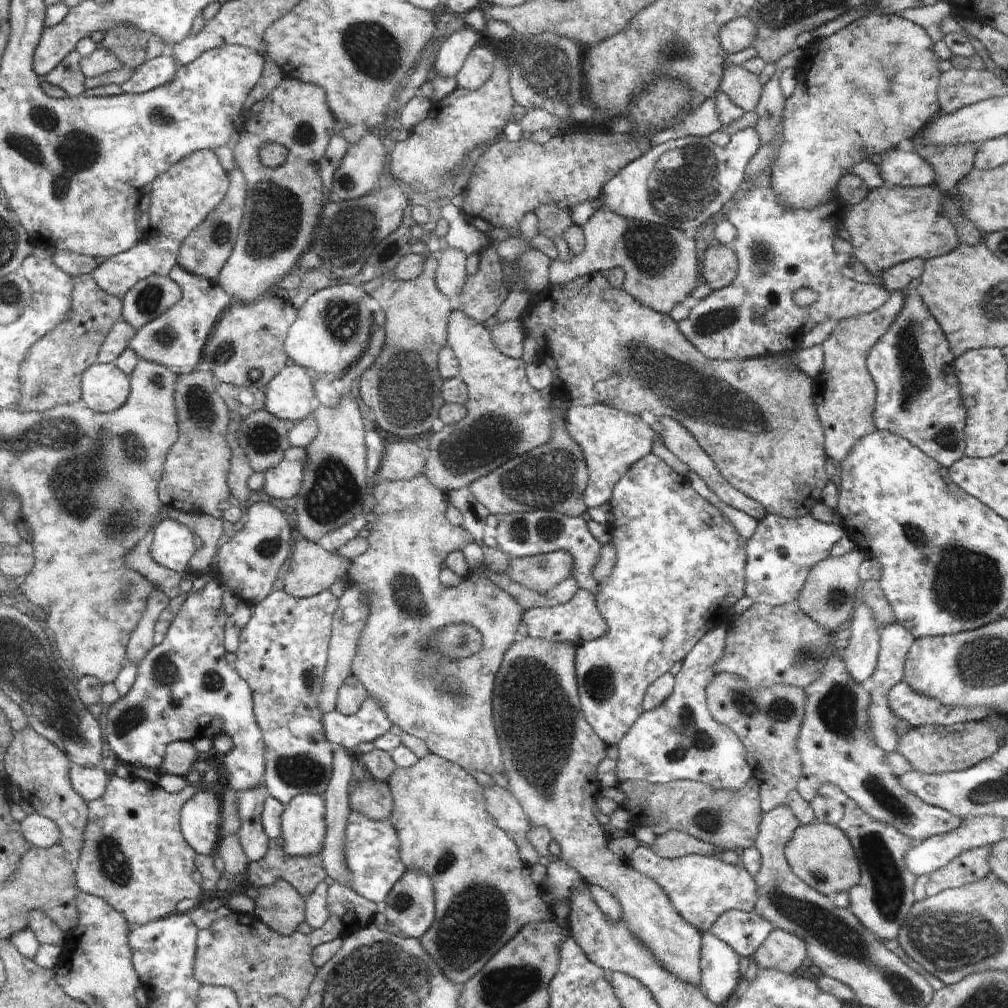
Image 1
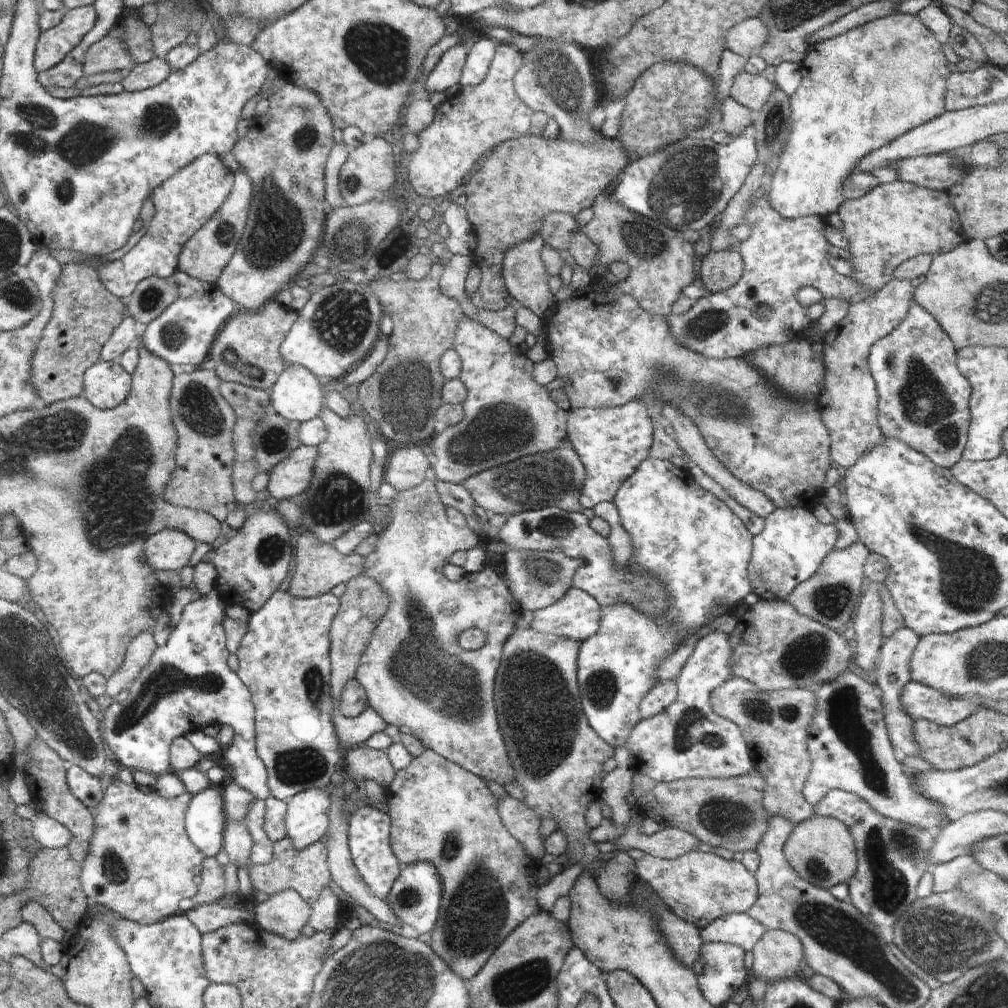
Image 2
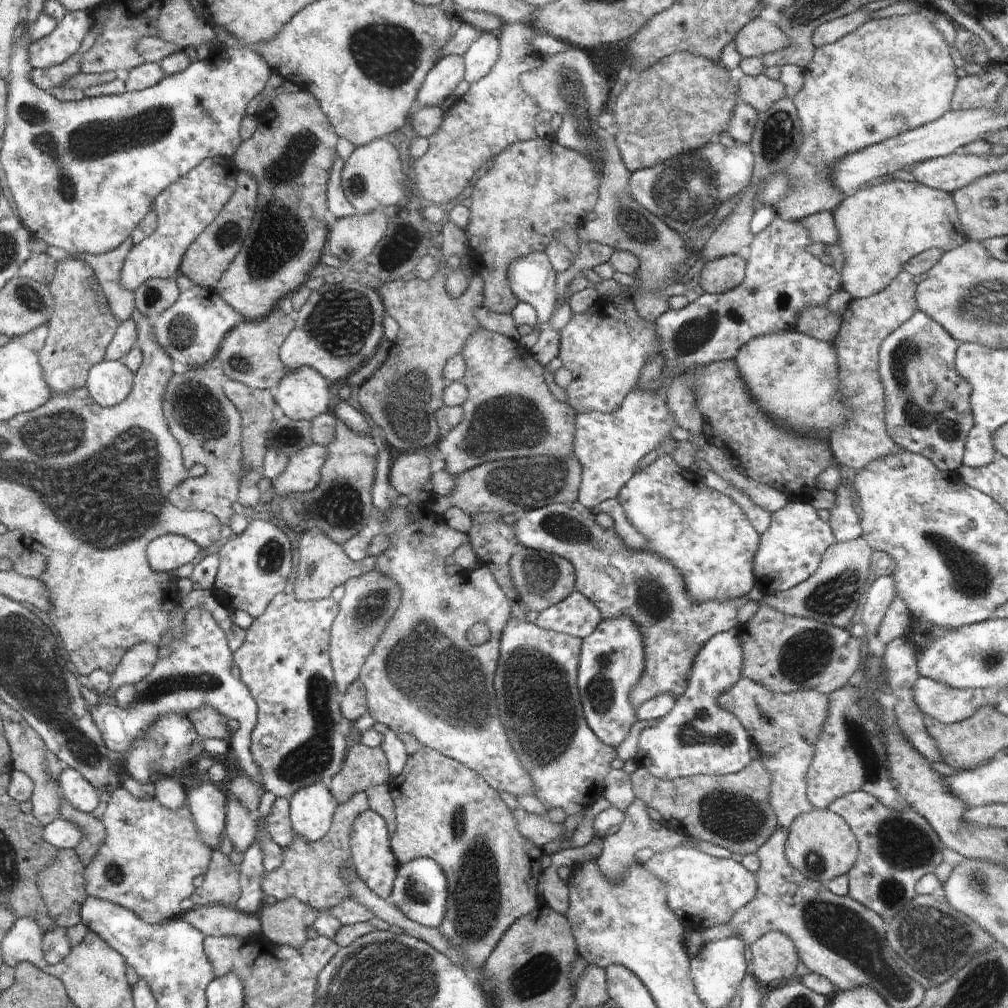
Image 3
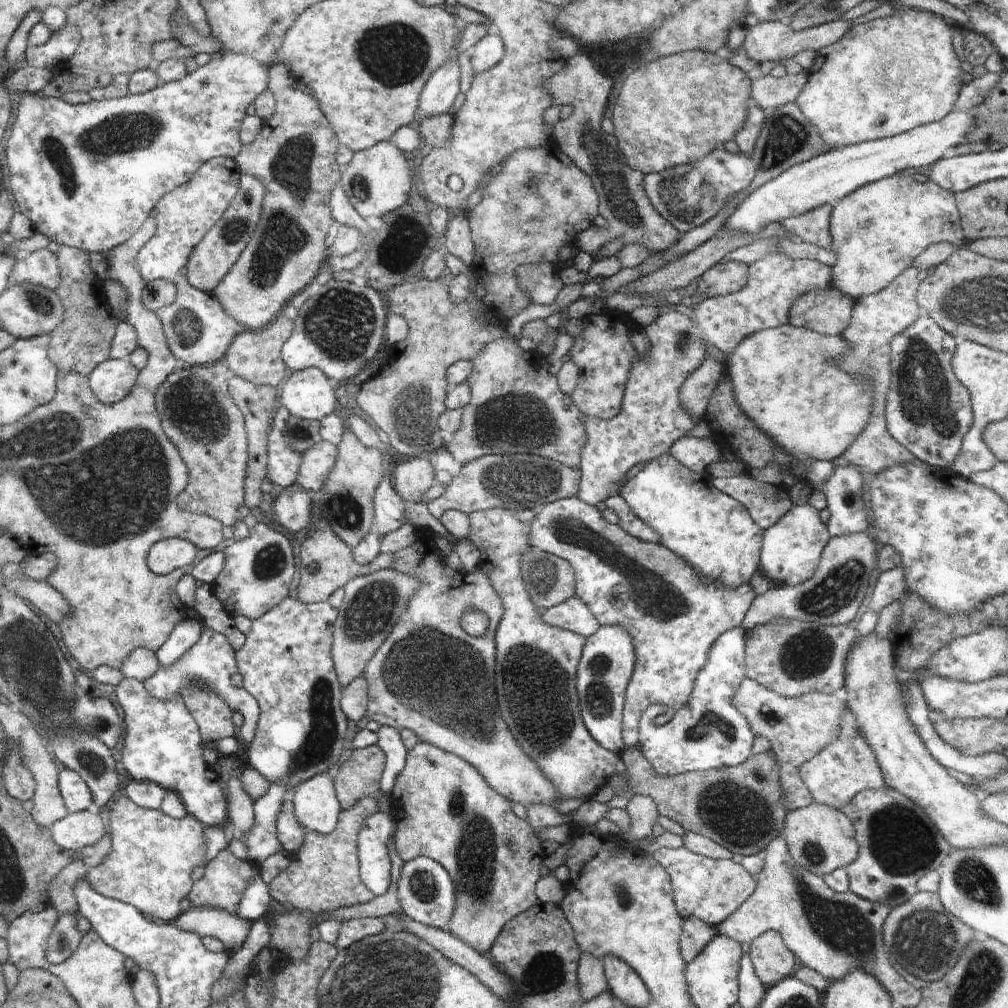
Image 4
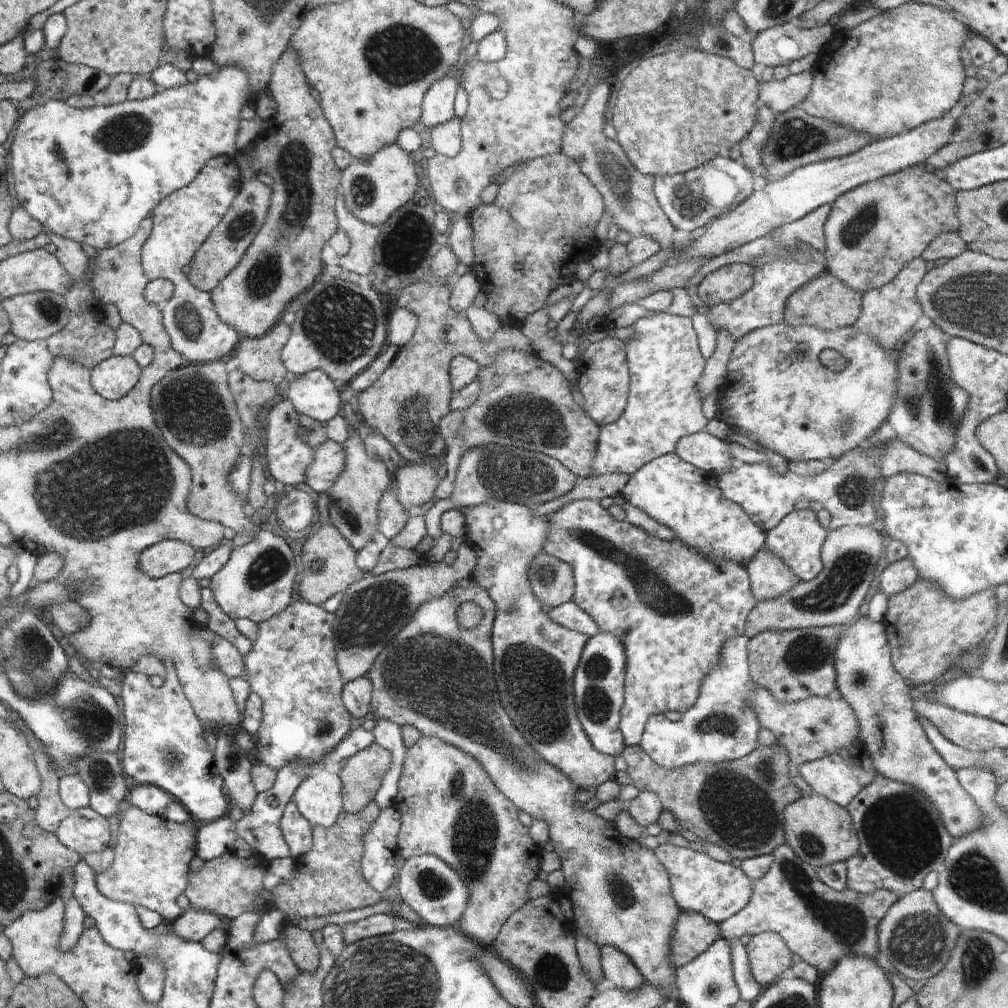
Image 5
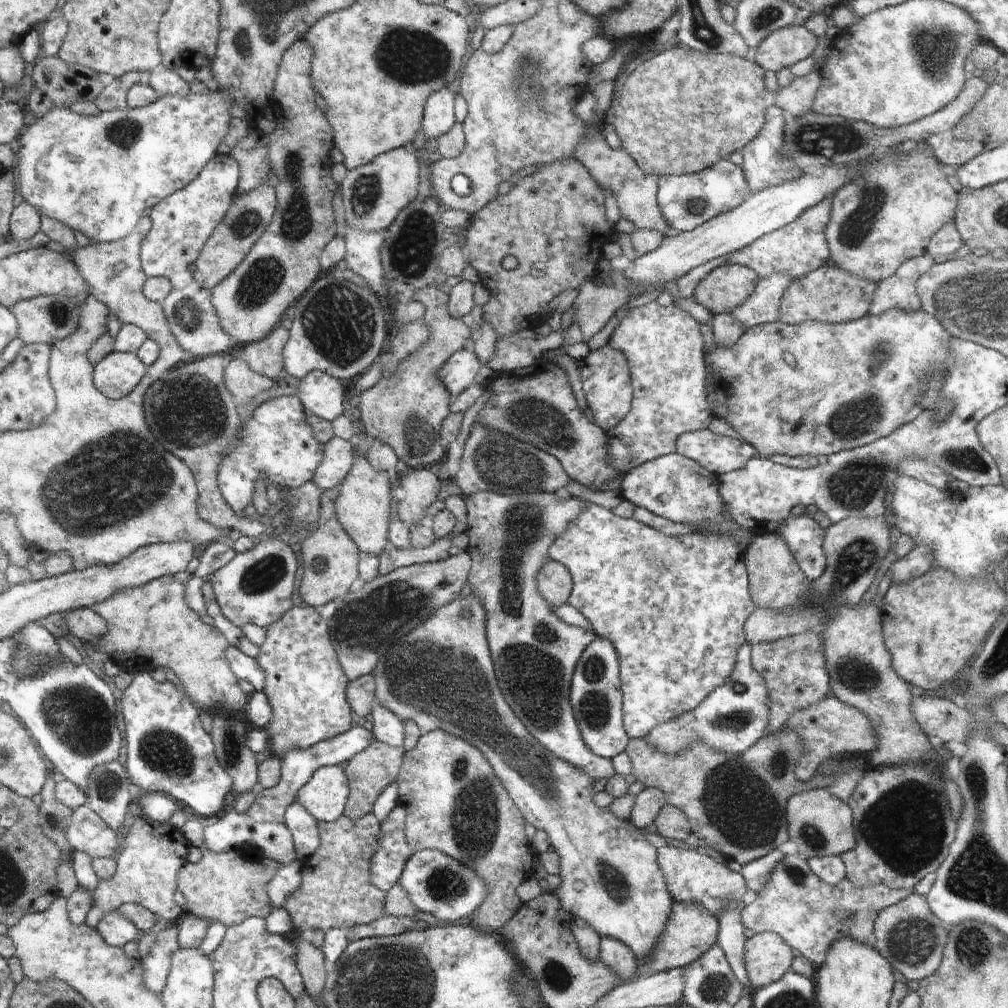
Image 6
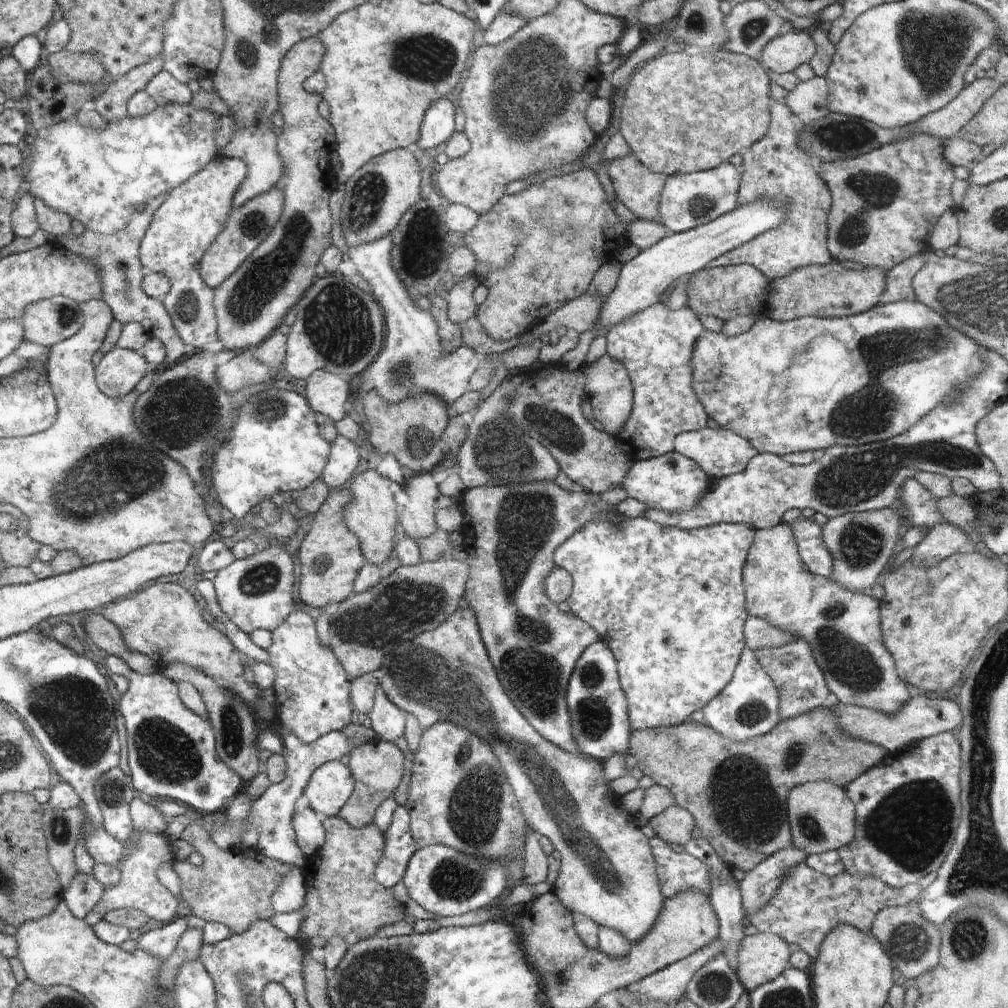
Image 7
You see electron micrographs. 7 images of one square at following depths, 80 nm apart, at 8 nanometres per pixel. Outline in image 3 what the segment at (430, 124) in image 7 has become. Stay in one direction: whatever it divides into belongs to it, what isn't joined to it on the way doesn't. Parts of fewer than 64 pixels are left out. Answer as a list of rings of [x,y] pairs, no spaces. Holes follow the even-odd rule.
[[[446,55],[436,62],[421,86],[418,104],[420,107],[440,107],[446,99],[454,94],[456,86],[465,75],[465,64],[462,55]]]

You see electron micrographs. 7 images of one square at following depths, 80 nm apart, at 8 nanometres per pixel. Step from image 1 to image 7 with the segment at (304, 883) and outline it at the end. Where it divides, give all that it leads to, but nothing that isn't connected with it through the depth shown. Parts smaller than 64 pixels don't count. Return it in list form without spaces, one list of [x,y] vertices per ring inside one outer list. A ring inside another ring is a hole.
[[[329,817],[322,822],[325,827],[325,844],[314,855],[310,855],[302,868],[303,879],[305,880],[306,894],[304,896],[304,922],[300,926],[301,937],[320,936],[326,942],[334,936],[346,936],[351,932],[364,937],[378,935],[378,932],[392,924],[400,922],[404,918],[404,912],[396,898],[392,896],[392,889],[380,886],[374,878],[374,870],[385,852],[385,835],[378,830],[378,826],[373,822],[366,824],[364,828],[354,828],[346,820],[340,817]]]

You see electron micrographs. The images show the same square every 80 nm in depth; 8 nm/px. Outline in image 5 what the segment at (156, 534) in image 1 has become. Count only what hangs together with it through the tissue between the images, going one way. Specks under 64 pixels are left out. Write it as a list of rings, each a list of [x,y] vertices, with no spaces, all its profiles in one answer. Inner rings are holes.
[[[166,539],[150,545],[139,558],[139,568],[150,578],[159,579],[170,572],[181,572],[194,560],[194,547],[189,543]]]

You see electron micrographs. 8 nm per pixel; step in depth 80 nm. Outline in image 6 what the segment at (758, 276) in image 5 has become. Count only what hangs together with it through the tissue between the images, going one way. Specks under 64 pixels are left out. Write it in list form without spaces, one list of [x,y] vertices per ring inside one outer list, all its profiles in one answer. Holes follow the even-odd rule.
[[[774,272],[766,278],[759,277],[754,292],[730,314],[744,330],[780,321],[780,300],[794,280],[796,278],[788,272]]]

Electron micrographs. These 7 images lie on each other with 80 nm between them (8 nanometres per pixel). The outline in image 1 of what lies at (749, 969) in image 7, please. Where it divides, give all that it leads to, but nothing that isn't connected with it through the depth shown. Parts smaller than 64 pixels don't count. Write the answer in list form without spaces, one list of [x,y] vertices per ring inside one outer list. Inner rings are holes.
[[[772,928],[752,956],[760,969],[794,975],[807,957],[805,942],[794,933]]]

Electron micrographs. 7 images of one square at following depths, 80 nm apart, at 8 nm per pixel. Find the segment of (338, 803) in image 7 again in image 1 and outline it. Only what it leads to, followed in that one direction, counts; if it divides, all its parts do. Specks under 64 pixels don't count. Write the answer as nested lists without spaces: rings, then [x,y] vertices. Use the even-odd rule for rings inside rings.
[[[299,794],[287,802],[281,821],[285,853],[293,857],[318,854],[323,849],[327,837],[326,814],[326,803],[319,794]]]

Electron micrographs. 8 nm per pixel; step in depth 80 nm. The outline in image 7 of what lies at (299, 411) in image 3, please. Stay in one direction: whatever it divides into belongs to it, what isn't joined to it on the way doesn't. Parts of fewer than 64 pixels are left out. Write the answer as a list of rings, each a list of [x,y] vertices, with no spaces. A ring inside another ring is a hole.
[[[316,370],[306,378],[306,399],[310,406],[334,422],[347,416],[344,404],[348,400],[348,394],[348,384],[342,377],[330,374],[329,371]]]

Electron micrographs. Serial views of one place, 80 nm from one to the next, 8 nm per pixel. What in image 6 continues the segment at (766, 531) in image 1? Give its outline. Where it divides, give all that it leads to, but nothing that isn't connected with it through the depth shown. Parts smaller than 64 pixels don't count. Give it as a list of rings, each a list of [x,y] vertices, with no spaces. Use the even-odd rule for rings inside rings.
[[[790,514],[780,522],[775,532],[786,542],[806,580],[814,581],[822,576],[826,570],[826,556],[822,548],[825,530],[811,515]]]

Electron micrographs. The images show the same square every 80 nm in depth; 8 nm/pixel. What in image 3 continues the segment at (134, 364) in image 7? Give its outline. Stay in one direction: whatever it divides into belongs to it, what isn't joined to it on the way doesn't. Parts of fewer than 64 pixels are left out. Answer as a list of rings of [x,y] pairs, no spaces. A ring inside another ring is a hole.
[[[100,361],[85,382],[89,394],[100,406],[111,407],[132,392],[135,373],[122,361]]]

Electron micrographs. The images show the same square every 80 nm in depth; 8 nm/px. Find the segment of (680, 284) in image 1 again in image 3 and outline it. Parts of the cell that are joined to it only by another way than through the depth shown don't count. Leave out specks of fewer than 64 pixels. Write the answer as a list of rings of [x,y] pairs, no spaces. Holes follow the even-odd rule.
[[[572,46],[568,51],[556,55],[542,55],[542,64],[533,71],[522,73],[519,77],[522,88],[535,98],[538,106],[552,114],[562,115],[561,126],[553,133],[559,145],[567,149],[574,149],[576,152],[583,154],[591,161],[598,170],[597,179],[599,180],[599,193],[594,212],[596,212],[596,220],[584,221],[577,228],[579,240],[578,244],[595,242],[606,246],[611,246],[615,251],[630,251],[639,258],[640,276],[635,279],[632,287],[639,288],[644,291],[646,296],[633,299],[635,309],[639,317],[643,321],[652,323],[666,310],[671,308],[671,304],[667,297],[656,298],[655,292],[664,289],[671,283],[682,280],[685,276],[684,262],[691,258],[692,248],[686,246],[684,237],[675,227],[670,227],[662,219],[652,214],[646,207],[639,205],[639,202],[631,195],[629,180],[631,172],[625,167],[623,158],[619,153],[616,141],[611,131],[604,130],[597,123],[597,118],[606,109],[608,95],[611,87],[608,85],[606,78],[602,77],[592,66],[592,61],[586,54],[586,50]]]

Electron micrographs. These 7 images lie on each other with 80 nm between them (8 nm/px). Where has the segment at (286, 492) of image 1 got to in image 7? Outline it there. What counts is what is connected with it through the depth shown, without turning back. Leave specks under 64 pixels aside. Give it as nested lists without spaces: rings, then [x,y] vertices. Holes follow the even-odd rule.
[[[340,435],[330,442],[330,450],[332,453],[329,462],[326,462],[325,470],[322,470],[320,480],[332,491],[344,487],[352,478],[360,462],[360,452],[356,444]]]

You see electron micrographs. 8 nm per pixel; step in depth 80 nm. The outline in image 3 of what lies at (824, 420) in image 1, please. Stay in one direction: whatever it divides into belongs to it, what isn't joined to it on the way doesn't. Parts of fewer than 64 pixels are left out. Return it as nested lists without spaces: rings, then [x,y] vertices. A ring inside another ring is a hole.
[[[903,270],[884,290],[863,299],[851,299],[841,314],[841,327],[832,342],[837,348],[841,378],[839,399],[845,405],[850,405],[851,419],[844,427],[835,429],[830,436],[829,447],[835,464],[860,470],[871,462],[898,454],[902,450],[888,436],[885,427],[885,386],[878,365],[879,348],[884,338],[918,310],[915,301],[917,284],[912,278],[909,272]]]

